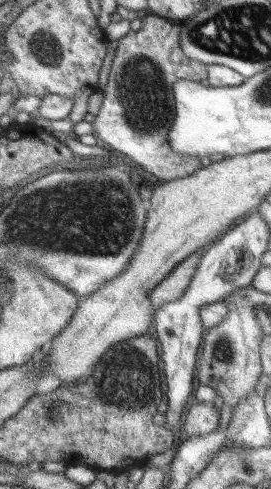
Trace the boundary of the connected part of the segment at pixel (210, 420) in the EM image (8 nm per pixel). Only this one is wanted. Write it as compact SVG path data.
M195 402L183 412L183 420L179 426L179 440L191 438L191 436L205 436L215 432L219 424L219 412L213 408L211 402L201 404Z

